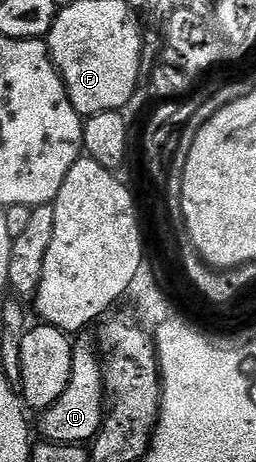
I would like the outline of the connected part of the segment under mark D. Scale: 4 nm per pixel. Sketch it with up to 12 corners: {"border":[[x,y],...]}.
{"border":[[94,339],[73,342],[71,384],[40,411],[46,442],[89,444],[107,409]]}

